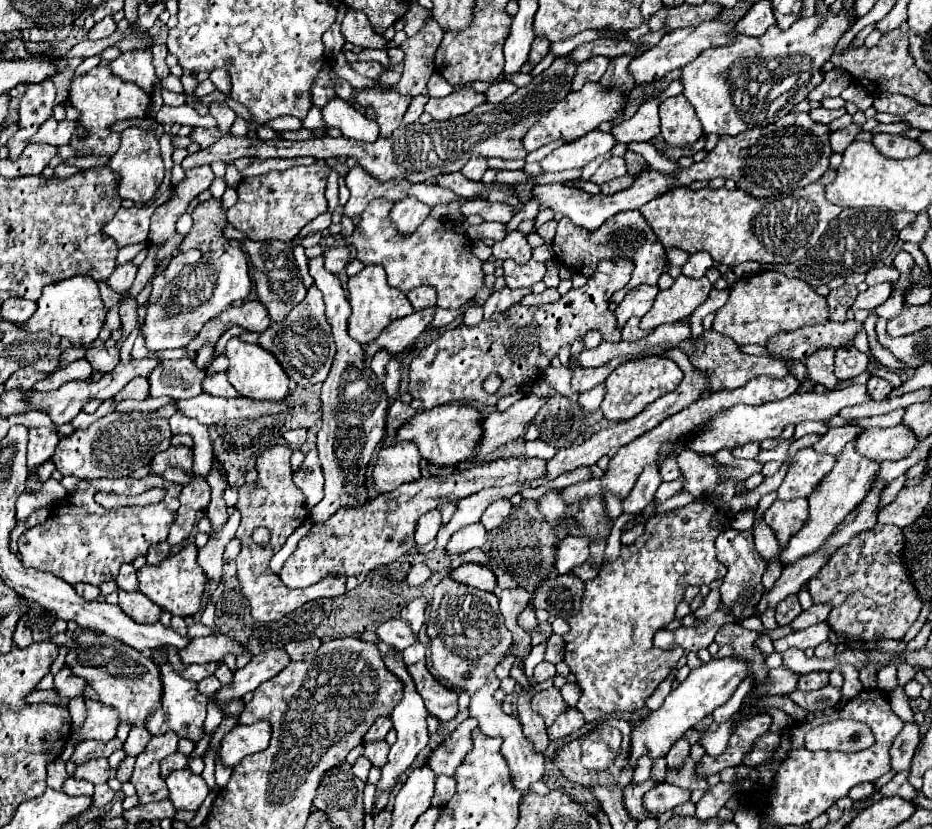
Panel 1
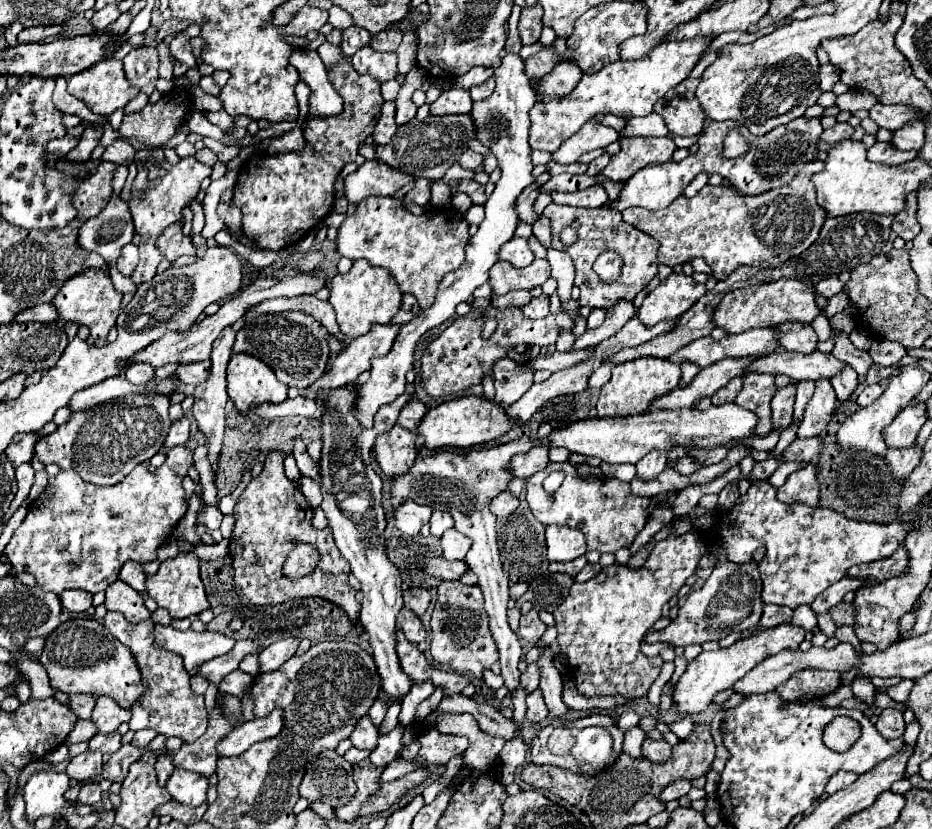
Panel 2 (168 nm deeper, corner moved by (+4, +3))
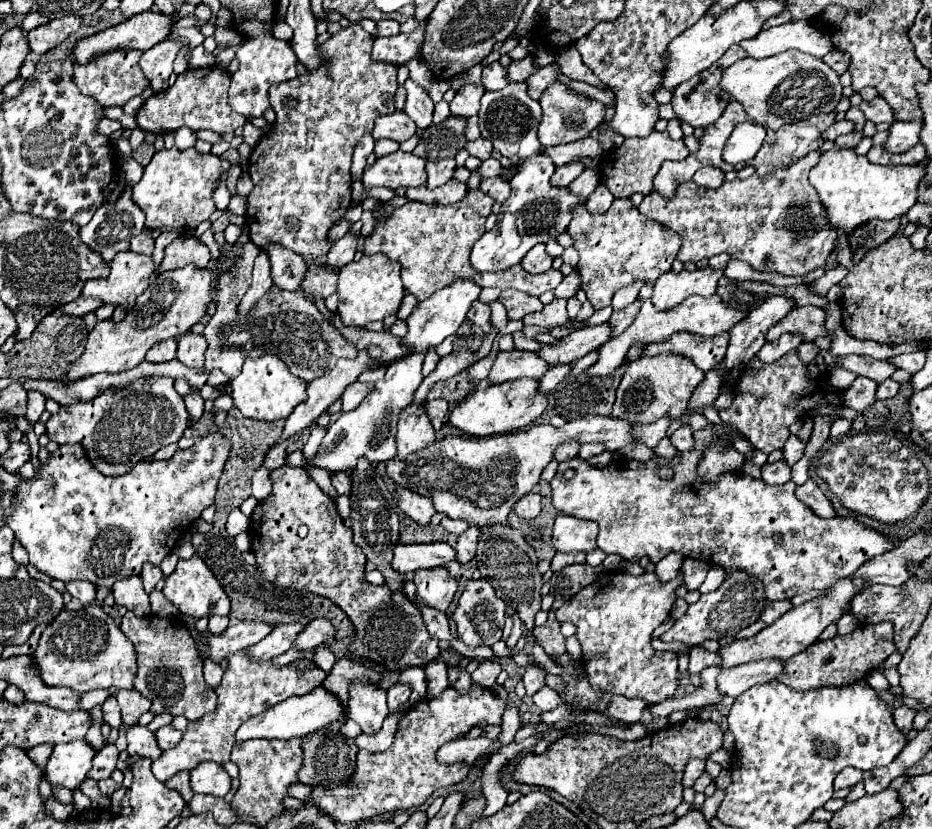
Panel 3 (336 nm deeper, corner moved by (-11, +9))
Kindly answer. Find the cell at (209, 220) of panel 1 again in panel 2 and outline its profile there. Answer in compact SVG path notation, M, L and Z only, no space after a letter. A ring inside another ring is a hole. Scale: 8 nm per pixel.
M184 223L168 227L158 239L158 247L164 253L166 261L174 261L180 255L196 255L196 245L192 243L190 235L182 233L182 225Z

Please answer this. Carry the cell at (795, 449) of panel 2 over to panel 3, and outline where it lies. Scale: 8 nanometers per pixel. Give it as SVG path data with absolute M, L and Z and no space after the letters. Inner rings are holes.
M789 435L789 439L787 439L787 443L783 445L783 461L789 465L789 467L793 467L801 457L803 457L803 451L805 451L805 443L799 439L799 437L795 437L795 435Z

